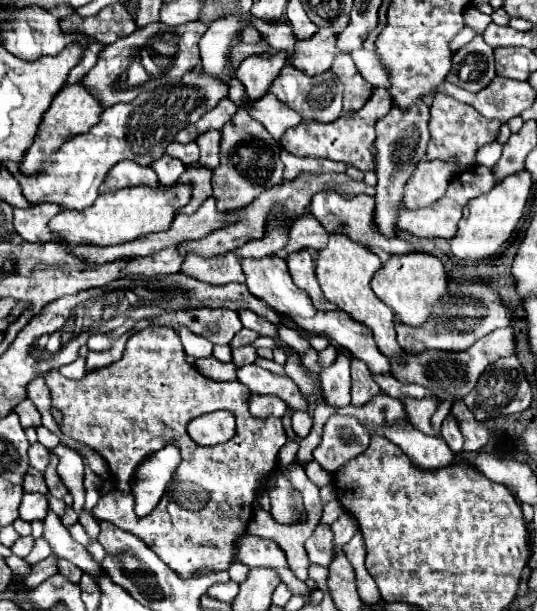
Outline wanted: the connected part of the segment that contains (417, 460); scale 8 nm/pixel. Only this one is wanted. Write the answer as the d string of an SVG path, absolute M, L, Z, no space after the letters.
M404 426L404 430L384 430L384 436L394 442L414 466L422 470L436 470L450 466L454 460L452 450L442 438L432 438L420 434L414 426Z

